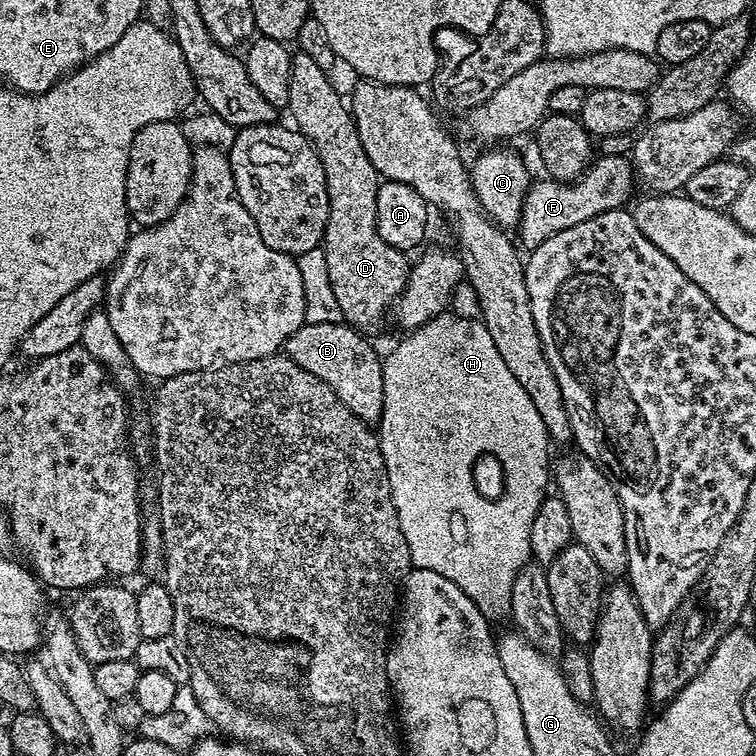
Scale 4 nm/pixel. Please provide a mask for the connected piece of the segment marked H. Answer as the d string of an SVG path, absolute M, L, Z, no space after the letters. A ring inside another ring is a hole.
M445 310L433 320L427 320L420 328L413 328L408 336L392 353L383 357L384 373L382 382L385 383L384 405L378 423L380 449L386 462L386 474L390 482L390 494L394 502L394 510L398 514L398 526L402 530L402 538L406 538L406 546L410 550L412 564L418 568L434 570L434 574L442 574L442 578L450 578L474 606L490 622L496 622L507 617L510 613L510 586L514 586L514 578L518 570L529 563L530 526L534 523L534 514L538 514L538 506L544 500L546 489L544 483L550 480L550 460L548 464L548 447L550 441L546 426L542 426L542 418L538 418L538 410L534 410L534 402L526 395L526 390L518 386L518 378L510 374L506 362L502 362L502 354L498 354L498 346L494 346L494 338L490 338L490 330L479 319L471 320L468 316L451 316L451 311ZM479 456L493 456L500 463L500 472L504 475L504 493L497 500L483 496L476 489L476 480L472 477L472 467Z

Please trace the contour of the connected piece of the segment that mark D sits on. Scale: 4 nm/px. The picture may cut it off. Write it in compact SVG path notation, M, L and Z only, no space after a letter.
M297 51L292 57L290 66L290 98L286 109L287 115L292 115L291 123L312 141L314 150L322 162L322 170L326 174L326 190L328 191L328 221L324 231L322 247L326 256L329 271L330 286L338 298L343 319L357 330L372 328L384 315L389 315L390 309L404 293L408 281L410 260L405 253L394 246L382 242L376 232L376 203L378 190L382 183L380 173L374 170L370 158L366 158L366 150L362 150L362 138L358 138L356 123L352 117L349 105L340 97L338 89L332 85L329 73L310 54Z

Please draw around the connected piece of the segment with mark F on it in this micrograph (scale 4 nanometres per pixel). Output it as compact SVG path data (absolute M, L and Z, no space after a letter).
M597 155L577 180L543 179L537 184L536 181L529 183L528 193L520 211L519 243L521 245L524 243L525 249L528 250L542 246L546 238L562 230L570 230L570 226L578 226L578 222L586 222L586 218L594 218L615 208L624 208L633 199L634 169L627 155L616 157Z

